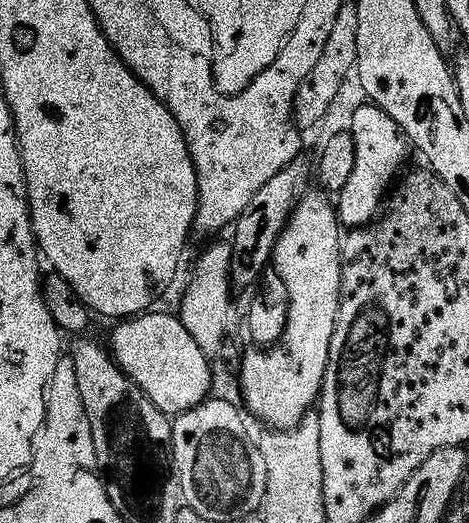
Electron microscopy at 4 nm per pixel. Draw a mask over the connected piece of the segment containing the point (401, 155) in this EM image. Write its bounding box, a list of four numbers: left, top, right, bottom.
[336,104,408,230]

